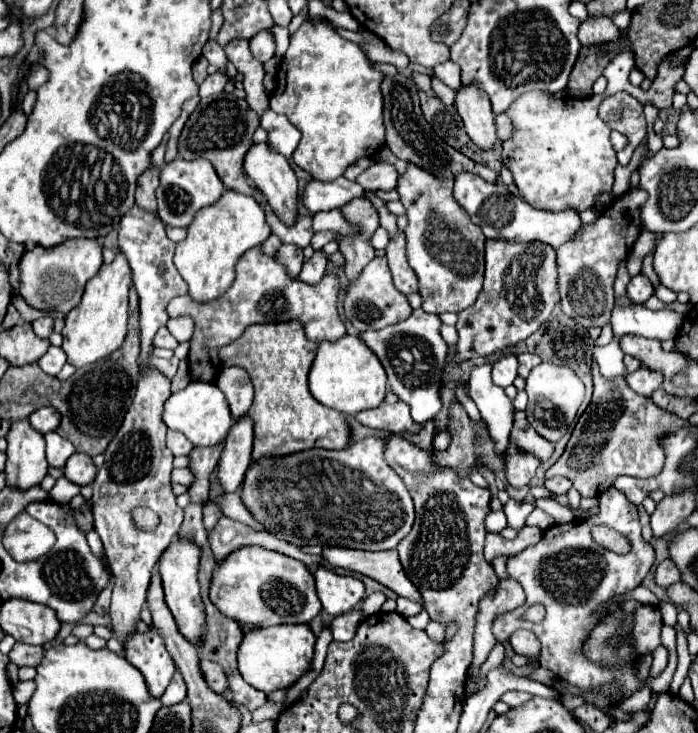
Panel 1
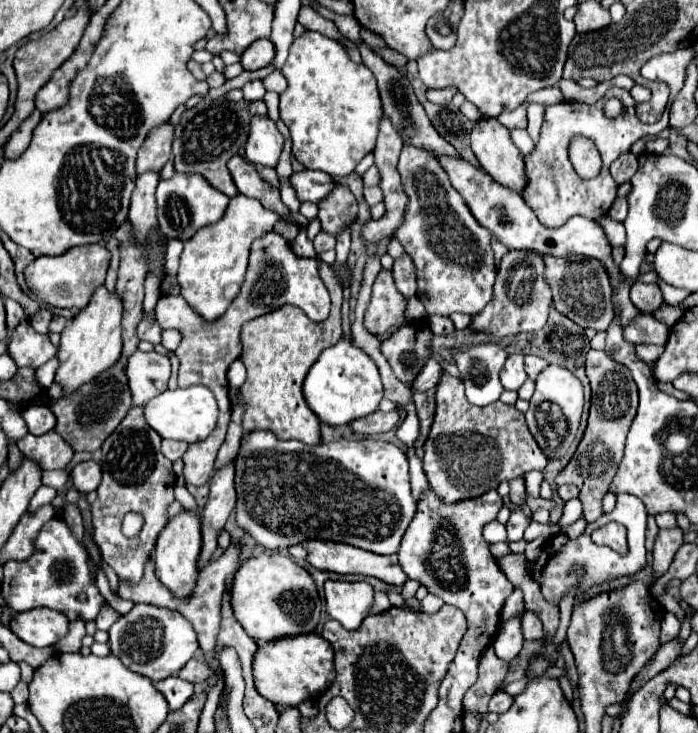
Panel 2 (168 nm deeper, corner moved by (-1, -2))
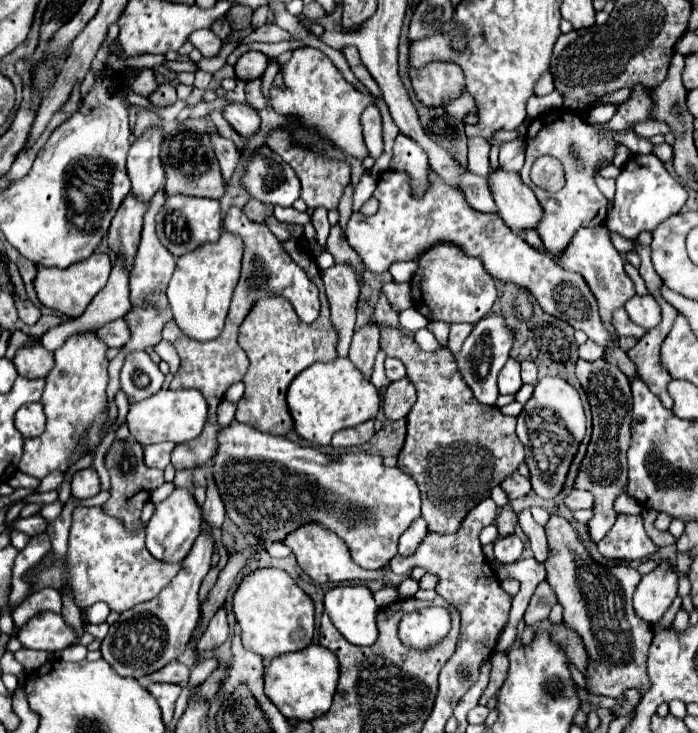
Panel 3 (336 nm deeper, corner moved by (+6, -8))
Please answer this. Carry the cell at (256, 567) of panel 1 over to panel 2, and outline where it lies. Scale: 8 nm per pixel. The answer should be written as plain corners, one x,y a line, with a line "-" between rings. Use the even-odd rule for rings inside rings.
265,552
239,566
231,588
231,606
237,622
253,640
279,640
287,636
311,634
319,622
321,600
313,578
305,568
287,556

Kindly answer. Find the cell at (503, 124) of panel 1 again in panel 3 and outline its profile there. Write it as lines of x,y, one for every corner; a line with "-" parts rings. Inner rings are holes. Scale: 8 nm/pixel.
524,140
504,142
500,146
500,164
506,170
520,172
520,168
524,166

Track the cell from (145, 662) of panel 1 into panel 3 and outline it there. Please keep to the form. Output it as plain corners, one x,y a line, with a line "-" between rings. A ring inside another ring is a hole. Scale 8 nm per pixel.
202,532
192,552
184,558
182,570
176,574
176,578
170,582
168,588
164,588
154,600
138,604
126,612
120,614
118,622
110,626
108,636
102,640
102,658
120,674
130,678
144,678
166,664
178,660
178,656
188,648
188,642
192,640
192,632
198,622
200,614
200,602
198,602
198,588
204,576
208,574
212,566
212,536

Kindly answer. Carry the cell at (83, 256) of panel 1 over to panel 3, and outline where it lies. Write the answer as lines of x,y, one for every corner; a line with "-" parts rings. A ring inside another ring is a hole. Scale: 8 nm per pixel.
94,252
88,260
82,260
80,264
72,264
72,268
44,268
38,266
38,274
34,278
34,290
38,294
38,300
68,318
78,318
86,306
92,302
92,298
104,288
108,274
110,274
110,258
102,252

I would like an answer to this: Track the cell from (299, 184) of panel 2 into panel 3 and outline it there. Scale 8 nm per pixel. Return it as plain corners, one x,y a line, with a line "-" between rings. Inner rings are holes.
262,148
254,160
246,162
242,186
252,198
272,206
292,206
300,198
300,180
296,172
292,172
278,154
270,156
268,148

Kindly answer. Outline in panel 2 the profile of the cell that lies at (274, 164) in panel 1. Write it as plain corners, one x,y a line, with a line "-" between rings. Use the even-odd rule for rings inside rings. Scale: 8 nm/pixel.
253,116
249,122
249,138
245,144
247,160
275,168
281,156
283,136
269,116

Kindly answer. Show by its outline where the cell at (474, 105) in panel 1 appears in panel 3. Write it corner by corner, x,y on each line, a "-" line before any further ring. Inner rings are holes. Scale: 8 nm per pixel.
500,166
492,168
488,174
488,186
492,188
498,214
508,228
516,232
536,228
542,218
542,208
534,192
520,180
518,172
508,172

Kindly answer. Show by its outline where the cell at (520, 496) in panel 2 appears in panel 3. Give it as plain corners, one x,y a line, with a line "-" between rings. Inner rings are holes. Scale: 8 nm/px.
510,504
502,506
500,516
498,516
498,520
496,520
496,526
498,526
498,538
512,534
516,522
518,522
518,514
512,510
512,506
510,506

